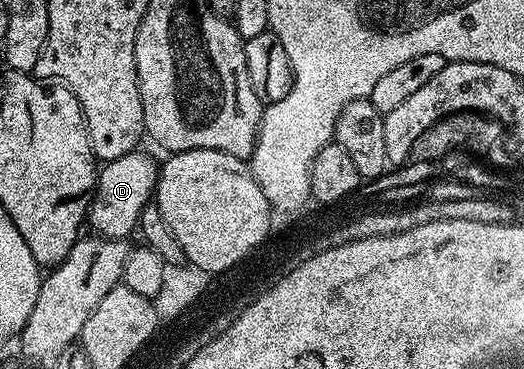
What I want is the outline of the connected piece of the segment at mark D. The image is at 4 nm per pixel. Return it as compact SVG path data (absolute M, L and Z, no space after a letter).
M143 151L127 153L122 155L122 159L103 162L96 174L96 187L92 191L92 201L88 204L86 221L89 226L92 224L91 232L102 237L131 238L131 233L134 233L134 230L140 224L142 211L153 200L157 176L157 162L152 162Z

